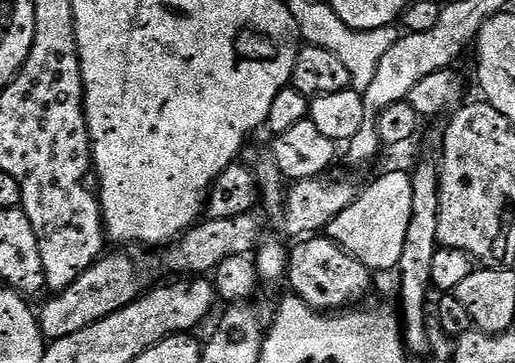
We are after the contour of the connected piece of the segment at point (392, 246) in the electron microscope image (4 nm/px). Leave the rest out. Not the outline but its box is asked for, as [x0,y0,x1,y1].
[324,172,412,273]

